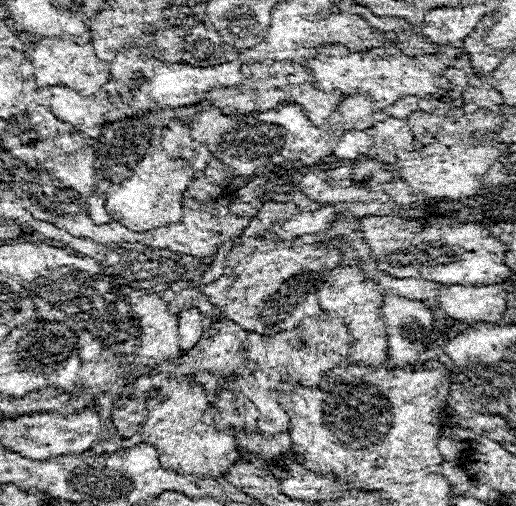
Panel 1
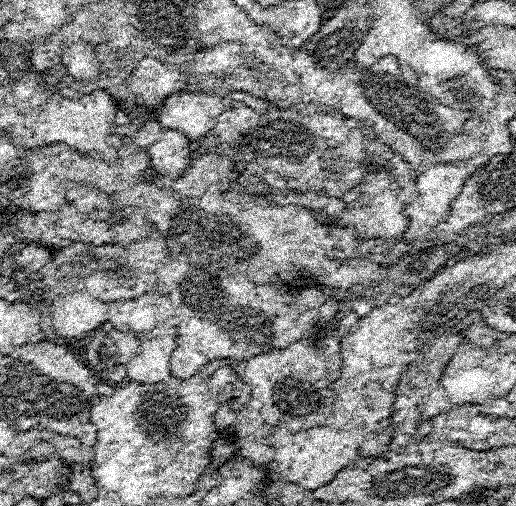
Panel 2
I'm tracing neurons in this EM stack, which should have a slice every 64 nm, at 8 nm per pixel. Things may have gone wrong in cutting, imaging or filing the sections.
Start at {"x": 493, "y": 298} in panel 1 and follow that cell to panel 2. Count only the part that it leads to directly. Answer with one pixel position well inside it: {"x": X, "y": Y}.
{"x": 74, "y": 315}

